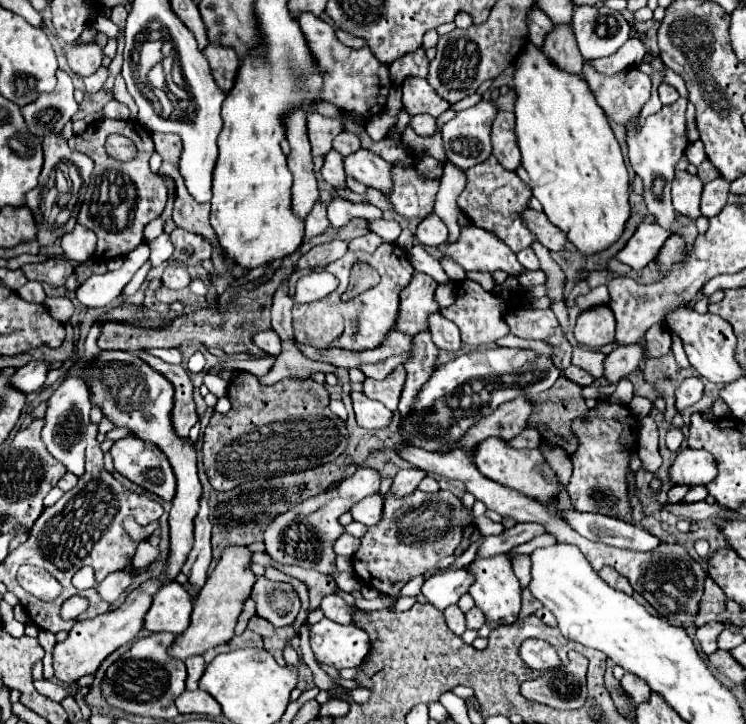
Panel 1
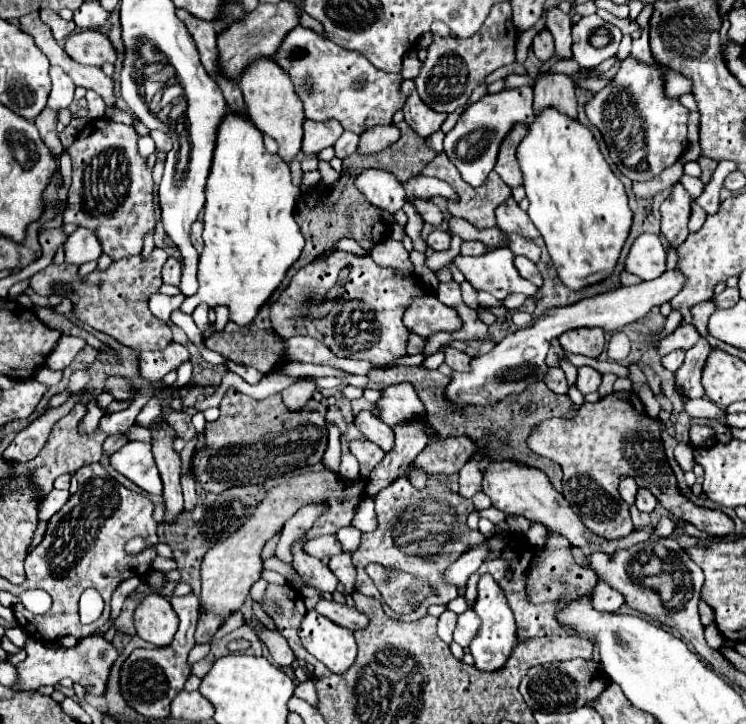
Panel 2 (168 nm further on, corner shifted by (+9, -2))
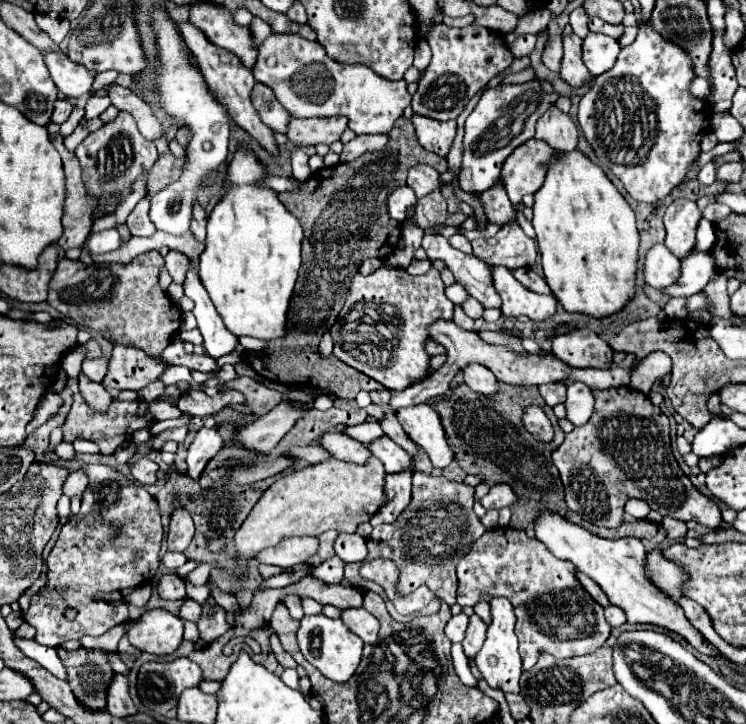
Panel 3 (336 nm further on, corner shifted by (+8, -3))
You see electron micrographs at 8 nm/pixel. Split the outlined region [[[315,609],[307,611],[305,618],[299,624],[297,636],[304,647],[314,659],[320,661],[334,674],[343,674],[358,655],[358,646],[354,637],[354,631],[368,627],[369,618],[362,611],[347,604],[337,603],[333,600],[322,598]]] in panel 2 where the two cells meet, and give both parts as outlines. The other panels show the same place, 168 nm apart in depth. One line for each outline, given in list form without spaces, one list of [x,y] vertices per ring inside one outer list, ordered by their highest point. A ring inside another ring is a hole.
[[[322,598],[314,608],[317,613],[331,619],[333,623],[337,623],[340,627],[346,627],[346,629],[350,629],[353,632],[364,629],[369,625],[368,615],[365,615],[355,607],[349,607],[347,604],[343,605],[336,601]]]
[[[315,609],[307,611],[296,633],[304,649],[334,674],[345,673],[357,658],[354,632],[333,623]]]

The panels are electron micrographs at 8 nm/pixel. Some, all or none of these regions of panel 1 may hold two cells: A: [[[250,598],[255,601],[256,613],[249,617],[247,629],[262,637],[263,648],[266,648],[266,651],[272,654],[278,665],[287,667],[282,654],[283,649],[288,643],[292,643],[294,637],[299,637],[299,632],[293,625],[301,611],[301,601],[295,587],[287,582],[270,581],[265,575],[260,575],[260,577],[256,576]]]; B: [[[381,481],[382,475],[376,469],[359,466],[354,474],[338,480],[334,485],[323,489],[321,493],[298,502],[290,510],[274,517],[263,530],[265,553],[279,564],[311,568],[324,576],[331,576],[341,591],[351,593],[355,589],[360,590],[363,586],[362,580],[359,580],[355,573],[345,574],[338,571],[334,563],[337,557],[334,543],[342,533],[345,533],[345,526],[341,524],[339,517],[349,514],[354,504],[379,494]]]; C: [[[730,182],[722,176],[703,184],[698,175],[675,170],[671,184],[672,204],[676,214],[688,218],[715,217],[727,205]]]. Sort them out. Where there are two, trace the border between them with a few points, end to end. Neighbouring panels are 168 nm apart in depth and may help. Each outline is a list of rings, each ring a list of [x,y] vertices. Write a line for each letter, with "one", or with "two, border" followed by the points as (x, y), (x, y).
A: two, border (255, 615), (266, 618), (278, 627), (292, 624)
B: one
C: two, border (704, 184), (698, 206), (700, 215)

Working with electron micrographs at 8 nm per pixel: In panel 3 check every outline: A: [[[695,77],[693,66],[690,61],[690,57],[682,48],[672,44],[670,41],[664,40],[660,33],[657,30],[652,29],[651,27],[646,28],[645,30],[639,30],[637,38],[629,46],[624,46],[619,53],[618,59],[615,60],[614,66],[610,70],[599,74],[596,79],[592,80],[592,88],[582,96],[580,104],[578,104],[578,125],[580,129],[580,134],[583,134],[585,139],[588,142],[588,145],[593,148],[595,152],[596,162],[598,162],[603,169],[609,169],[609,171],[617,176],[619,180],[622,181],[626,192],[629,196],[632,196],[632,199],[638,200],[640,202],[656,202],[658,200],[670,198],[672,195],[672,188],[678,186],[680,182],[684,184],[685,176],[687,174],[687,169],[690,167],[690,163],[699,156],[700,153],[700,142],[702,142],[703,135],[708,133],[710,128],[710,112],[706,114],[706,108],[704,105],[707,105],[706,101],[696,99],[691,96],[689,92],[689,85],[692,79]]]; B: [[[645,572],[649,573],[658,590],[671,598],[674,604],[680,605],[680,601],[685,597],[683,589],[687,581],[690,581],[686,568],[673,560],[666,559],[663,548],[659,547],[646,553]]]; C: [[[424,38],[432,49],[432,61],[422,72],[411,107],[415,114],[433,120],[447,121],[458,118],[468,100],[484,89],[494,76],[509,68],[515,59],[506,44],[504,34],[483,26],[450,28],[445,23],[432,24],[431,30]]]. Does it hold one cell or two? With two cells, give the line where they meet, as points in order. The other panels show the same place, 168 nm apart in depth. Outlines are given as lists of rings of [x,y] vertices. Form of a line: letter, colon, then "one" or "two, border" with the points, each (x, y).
A: one
B: one
C: one

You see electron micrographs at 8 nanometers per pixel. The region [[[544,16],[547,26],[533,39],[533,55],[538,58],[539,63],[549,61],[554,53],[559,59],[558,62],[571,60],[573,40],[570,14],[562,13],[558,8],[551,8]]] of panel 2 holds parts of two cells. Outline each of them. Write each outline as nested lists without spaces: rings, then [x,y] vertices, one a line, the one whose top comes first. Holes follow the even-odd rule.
[[[551,8],[544,16],[547,19],[546,28],[553,35],[558,62],[571,60],[573,40],[570,14],[562,13],[558,8]]]
[[[546,29],[540,31],[533,39],[531,51],[539,63],[547,62],[556,53],[553,35]]]

